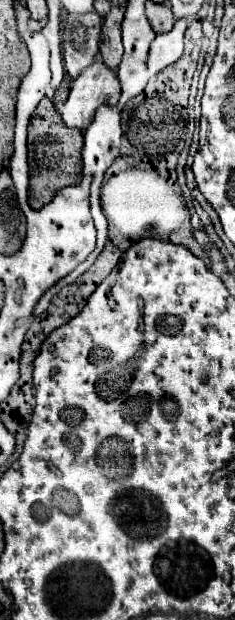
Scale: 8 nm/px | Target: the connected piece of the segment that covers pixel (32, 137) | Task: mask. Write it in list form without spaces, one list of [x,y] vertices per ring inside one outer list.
[[[44,98],[32,114],[32,122],[28,126],[28,160],[30,160],[30,188],[28,188],[28,204],[32,208],[42,208],[52,200],[54,192],[64,186],[78,184],[82,178],[82,132],[70,130],[54,104]]]

